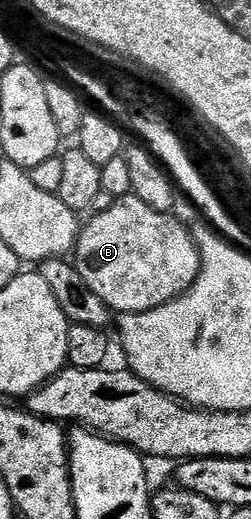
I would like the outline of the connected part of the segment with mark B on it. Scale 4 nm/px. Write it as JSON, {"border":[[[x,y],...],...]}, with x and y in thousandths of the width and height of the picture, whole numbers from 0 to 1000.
{"border":[[[534,376],[514,380],[462,380],[438,389],[430,403],[410,403],[363,428],[335,432],[315,443],[315,459],[299,464],[291,482],[291,509],[299,520],[323,530],[323,538],[339,538],[339,547],[355,553],[355,561],[371,561],[371,568],[386,568],[386,576],[402,576],[462,605],[498,603],[574,603],[578,599],[610,599],[625,592],[641,592],[657,584],[717,572],[753,551],[785,538],[793,528],[793,480],[777,472],[777,459],[757,439],[741,441],[721,428],[681,410],[645,410],[641,407],[610,407],[610,399],[594,399],[594,391],[562,391],[562,383],[546,383]]]}

